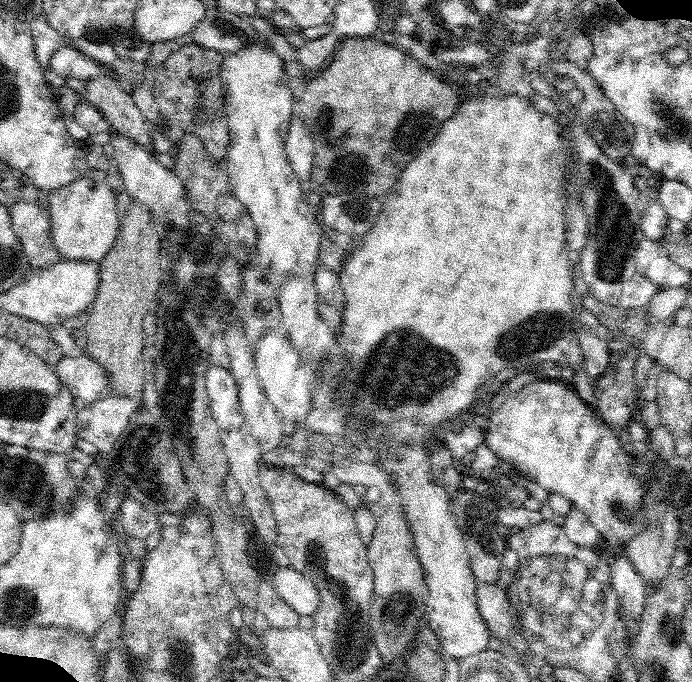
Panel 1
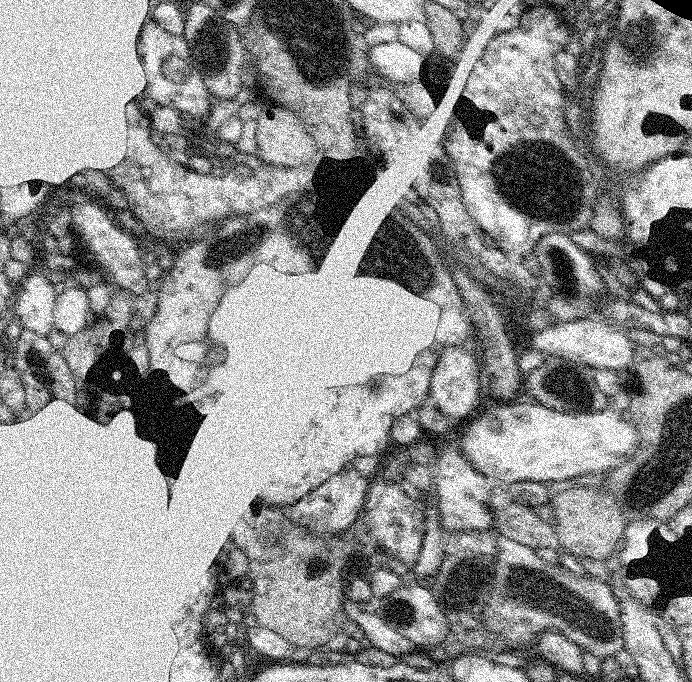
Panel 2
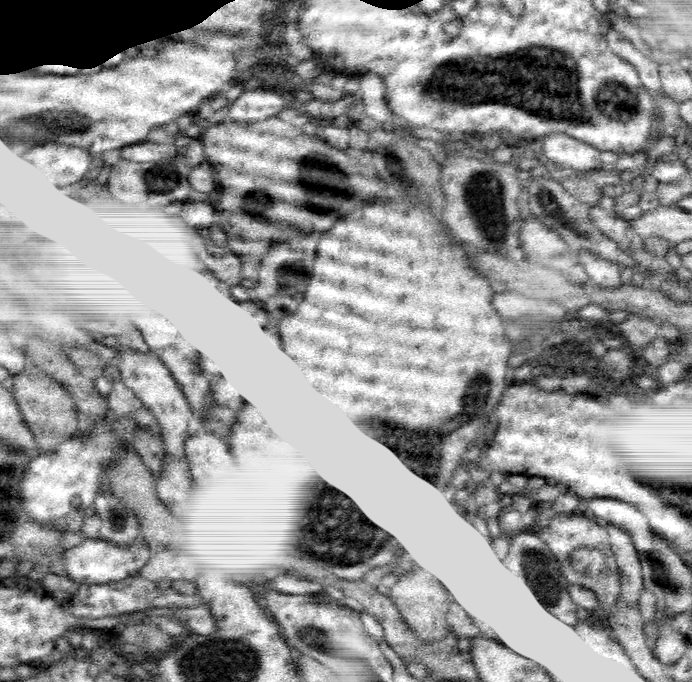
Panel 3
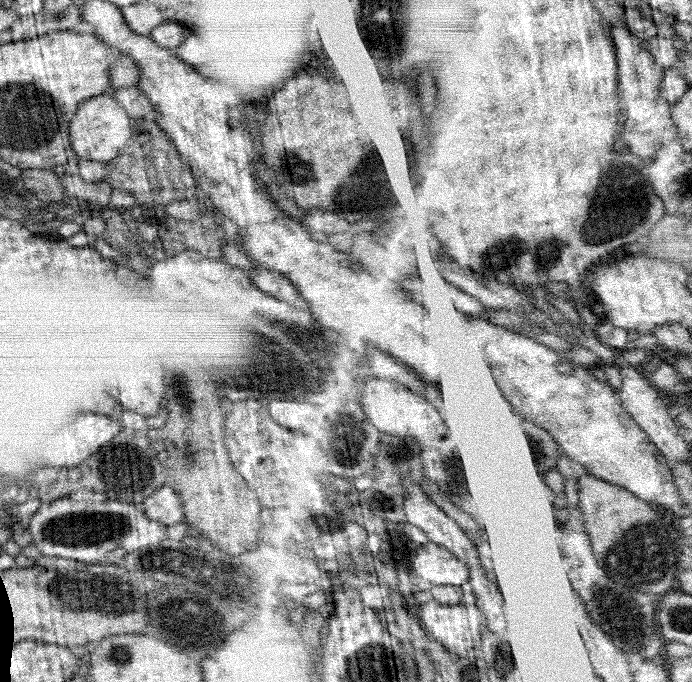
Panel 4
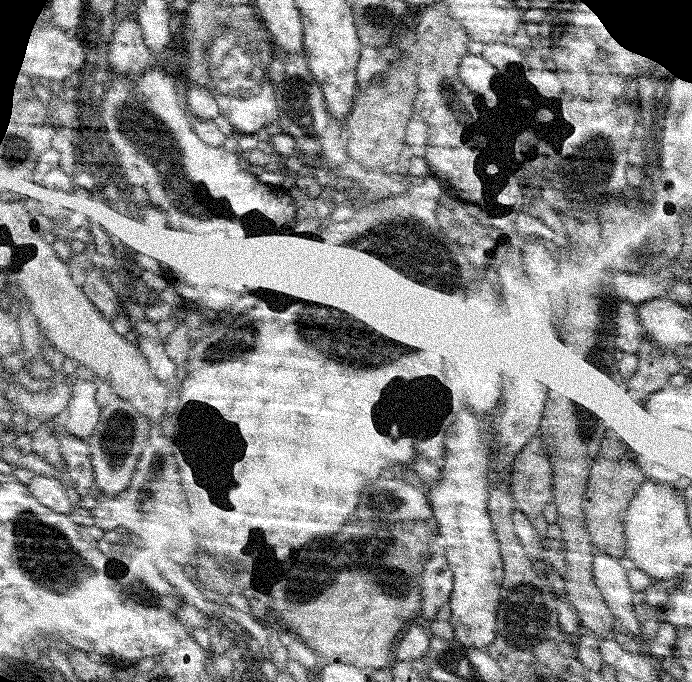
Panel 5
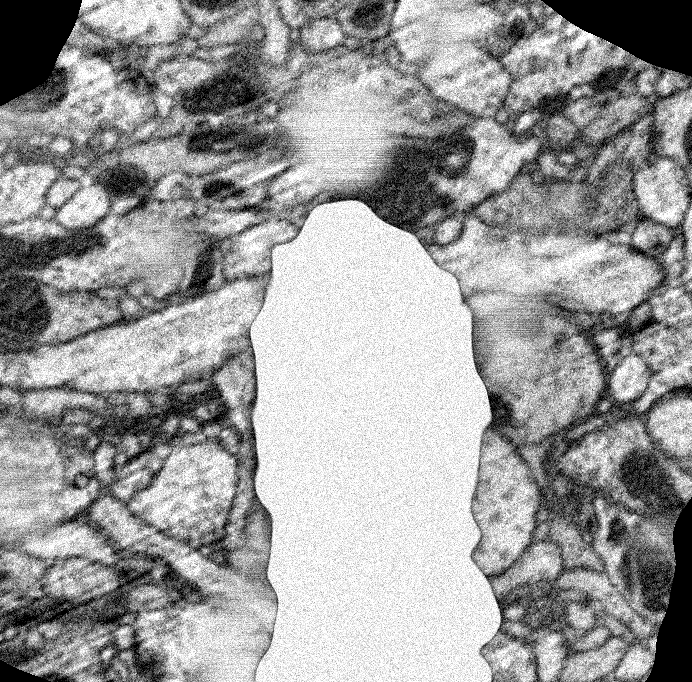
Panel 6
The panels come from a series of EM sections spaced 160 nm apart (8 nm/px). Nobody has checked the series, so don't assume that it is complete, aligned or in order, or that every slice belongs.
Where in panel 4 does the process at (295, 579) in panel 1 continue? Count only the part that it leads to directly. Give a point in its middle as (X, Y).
(432, 563)

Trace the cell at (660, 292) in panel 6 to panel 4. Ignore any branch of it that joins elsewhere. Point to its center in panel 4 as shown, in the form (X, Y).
(196, 51)

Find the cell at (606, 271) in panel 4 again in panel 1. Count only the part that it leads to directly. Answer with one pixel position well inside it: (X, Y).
(544, 429)

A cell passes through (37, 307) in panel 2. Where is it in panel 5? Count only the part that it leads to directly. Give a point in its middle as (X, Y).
(80, 417)

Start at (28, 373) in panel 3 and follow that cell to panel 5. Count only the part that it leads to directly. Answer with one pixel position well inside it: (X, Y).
(610, 486)

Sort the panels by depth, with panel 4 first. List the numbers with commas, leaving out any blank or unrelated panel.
4, 6, 1, 5, 3, 2

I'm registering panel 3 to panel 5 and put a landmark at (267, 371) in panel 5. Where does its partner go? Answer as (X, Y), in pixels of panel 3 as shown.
(441, 358)

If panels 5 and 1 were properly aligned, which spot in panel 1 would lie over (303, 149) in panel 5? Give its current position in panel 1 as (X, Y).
(477, 508)

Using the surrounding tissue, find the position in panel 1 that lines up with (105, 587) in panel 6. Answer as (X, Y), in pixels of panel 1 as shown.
(653, 491)

